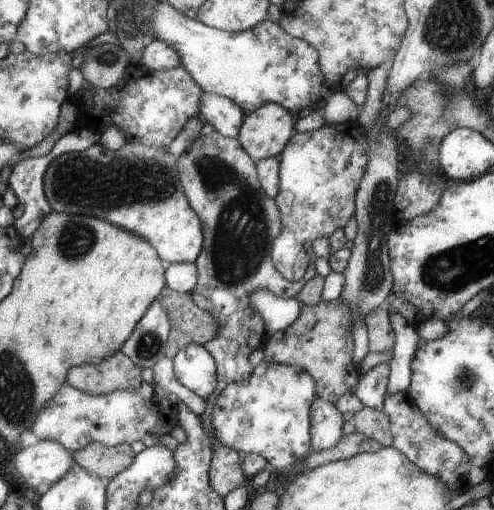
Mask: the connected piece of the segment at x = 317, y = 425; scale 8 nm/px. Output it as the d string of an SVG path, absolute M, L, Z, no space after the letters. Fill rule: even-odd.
M317 397L312 404L312 450L319 452L335 448L341 437L343 422L342 411L333 403Z

